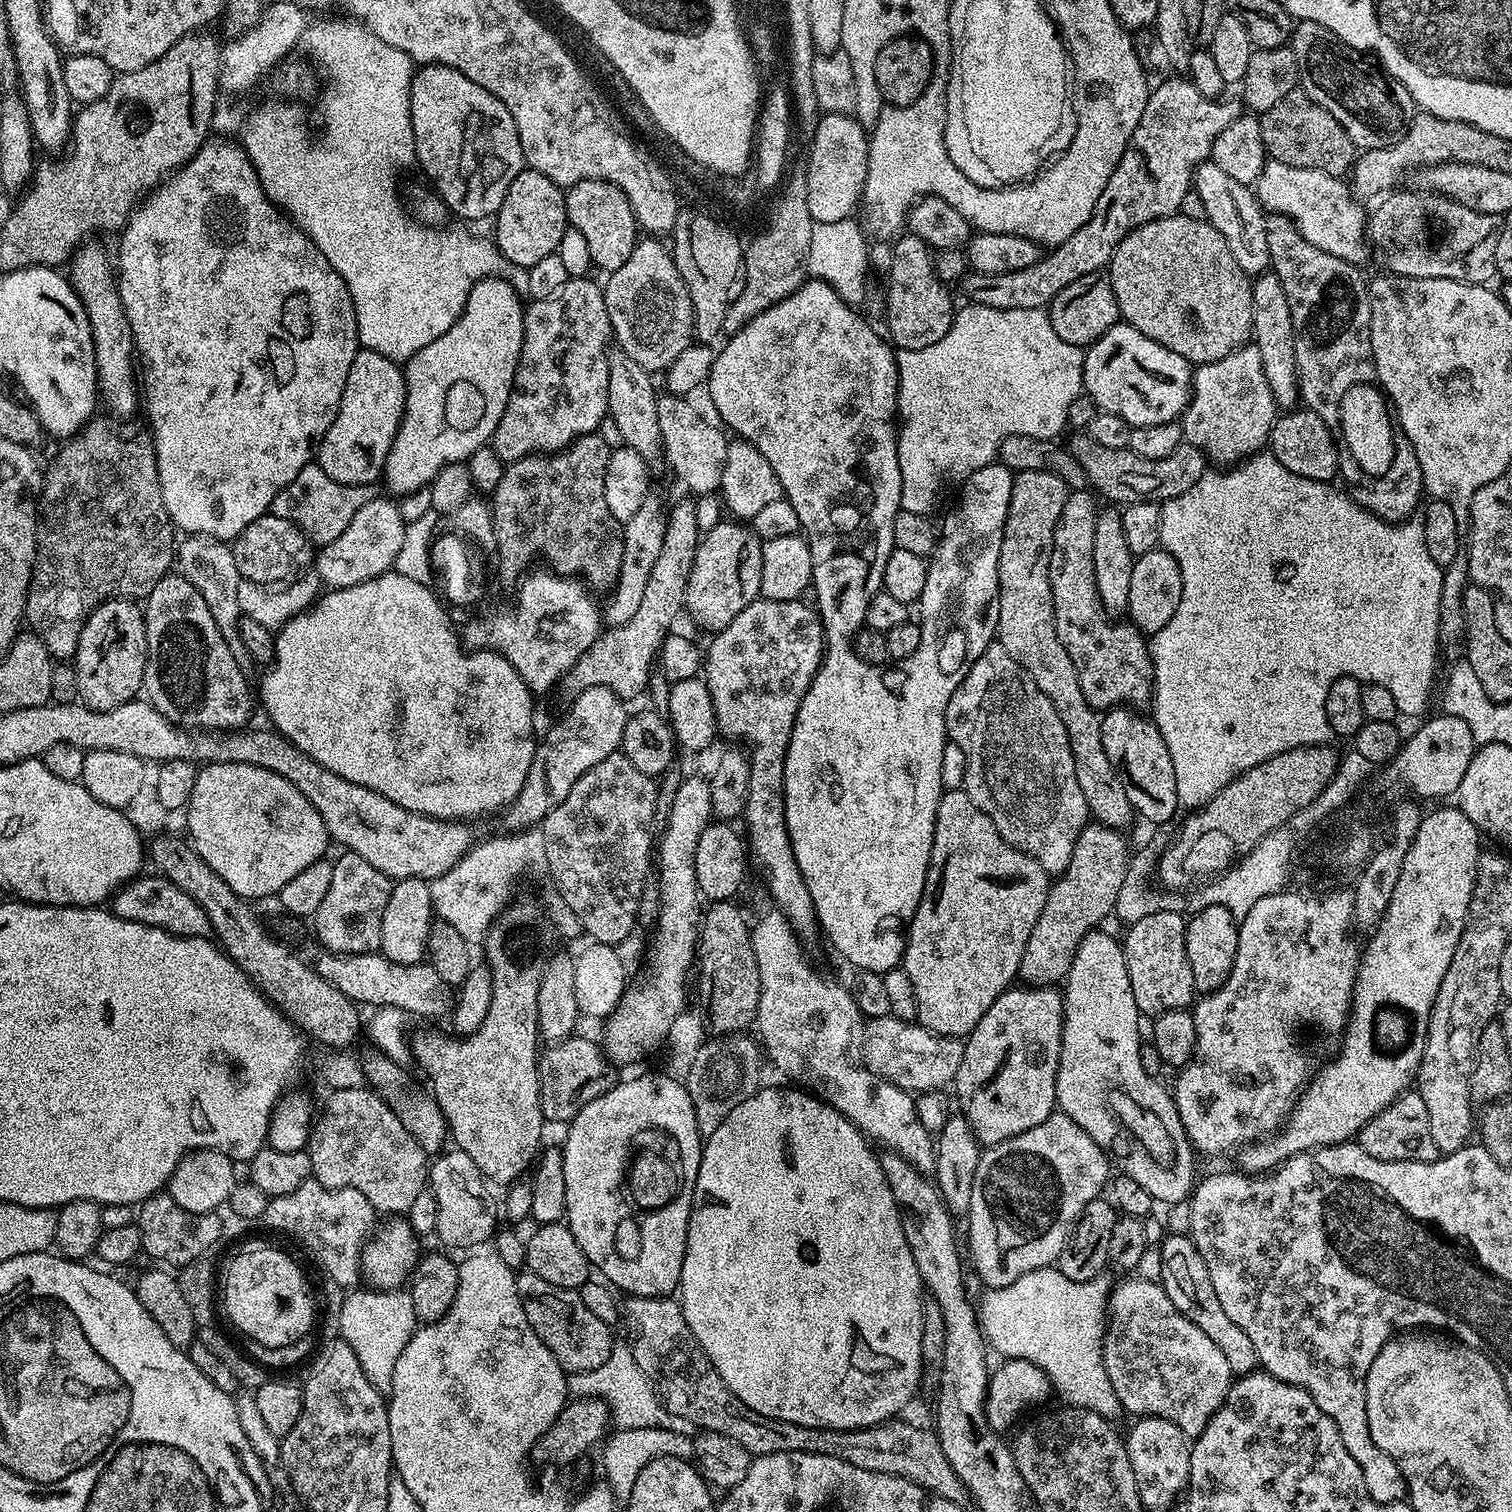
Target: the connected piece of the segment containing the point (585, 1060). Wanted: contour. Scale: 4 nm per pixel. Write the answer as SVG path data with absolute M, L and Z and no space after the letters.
M573 1034L567 1040L553 1043L545 1052L543 1049L539 1053L540 1105L545 1121L572 1121L582 1106L594 1102L594 1098L609 1092L618 1082L617 1069L604 1055L601 1045L580 1035Z

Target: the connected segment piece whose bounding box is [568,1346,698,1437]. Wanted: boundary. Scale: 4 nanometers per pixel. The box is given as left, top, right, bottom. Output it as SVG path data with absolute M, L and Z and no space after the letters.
M613 1347L610 1358L598 1366L598 1370L571 1373L568 1376L569 1393L583 1399L600 1399L609 1406L613 1423L624 1429L666 1429L676 1434L693 1437L697 1430L693 1422L676 1415L660 1403L652 1384L642 1374L631 1347Z

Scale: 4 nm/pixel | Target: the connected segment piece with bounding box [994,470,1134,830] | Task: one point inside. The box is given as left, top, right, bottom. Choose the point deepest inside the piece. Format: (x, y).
(1026, 625)

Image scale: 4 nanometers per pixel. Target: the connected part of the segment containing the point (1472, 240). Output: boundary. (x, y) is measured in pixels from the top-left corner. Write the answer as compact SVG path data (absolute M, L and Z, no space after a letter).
M1400 191L1385 195L1366 220L1367 239L1391 275L1450 278L1463 284L1483 285L1497 279L1494 250L1498 246L1501 217L1472 210L1434 192Z

